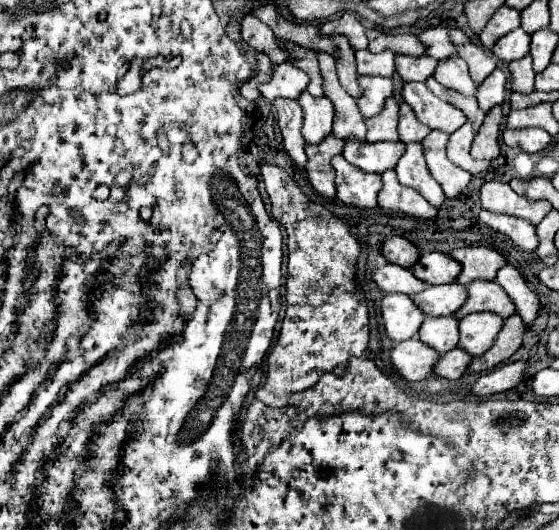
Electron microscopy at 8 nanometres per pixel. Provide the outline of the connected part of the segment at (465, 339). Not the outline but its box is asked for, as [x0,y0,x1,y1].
[459,312,503,356]

